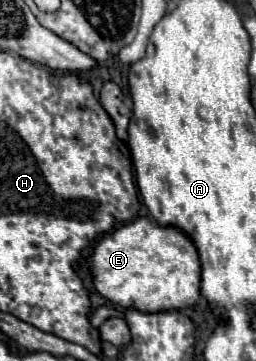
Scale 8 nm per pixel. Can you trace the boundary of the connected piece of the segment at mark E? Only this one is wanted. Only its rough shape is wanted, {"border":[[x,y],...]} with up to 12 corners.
{"border":[[139,217],[87,261],[123,309],[175,311],[199,299],[189,237]]}

